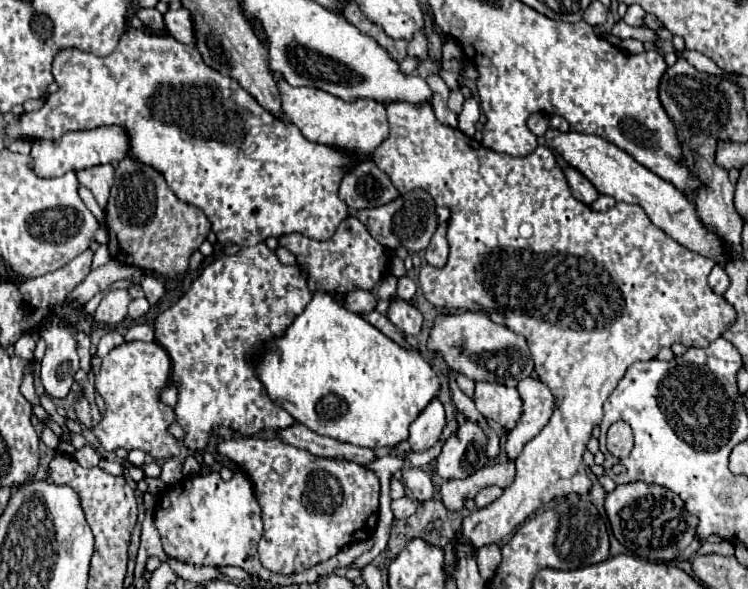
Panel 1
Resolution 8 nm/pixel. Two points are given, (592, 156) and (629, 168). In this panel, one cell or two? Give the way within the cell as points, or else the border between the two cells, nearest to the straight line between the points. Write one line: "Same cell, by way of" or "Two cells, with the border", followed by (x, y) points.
Same cell, by way of (625, 170)

